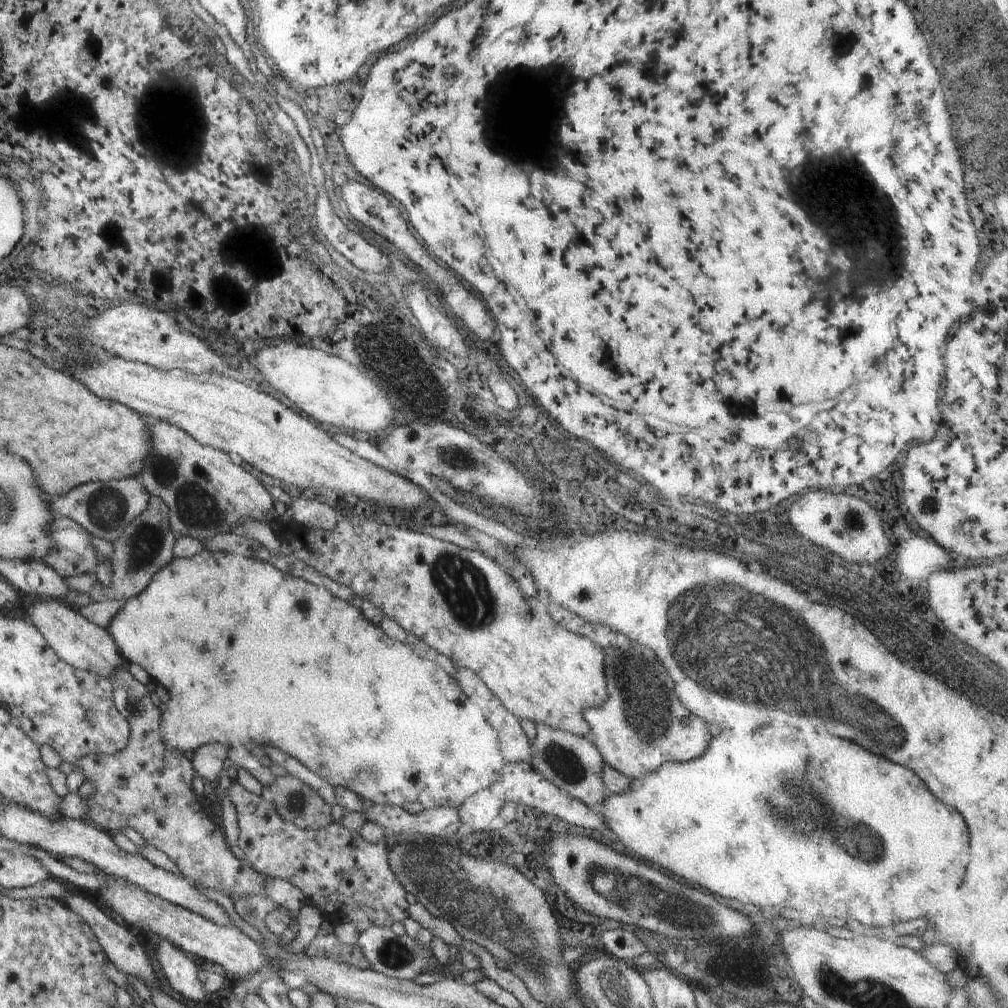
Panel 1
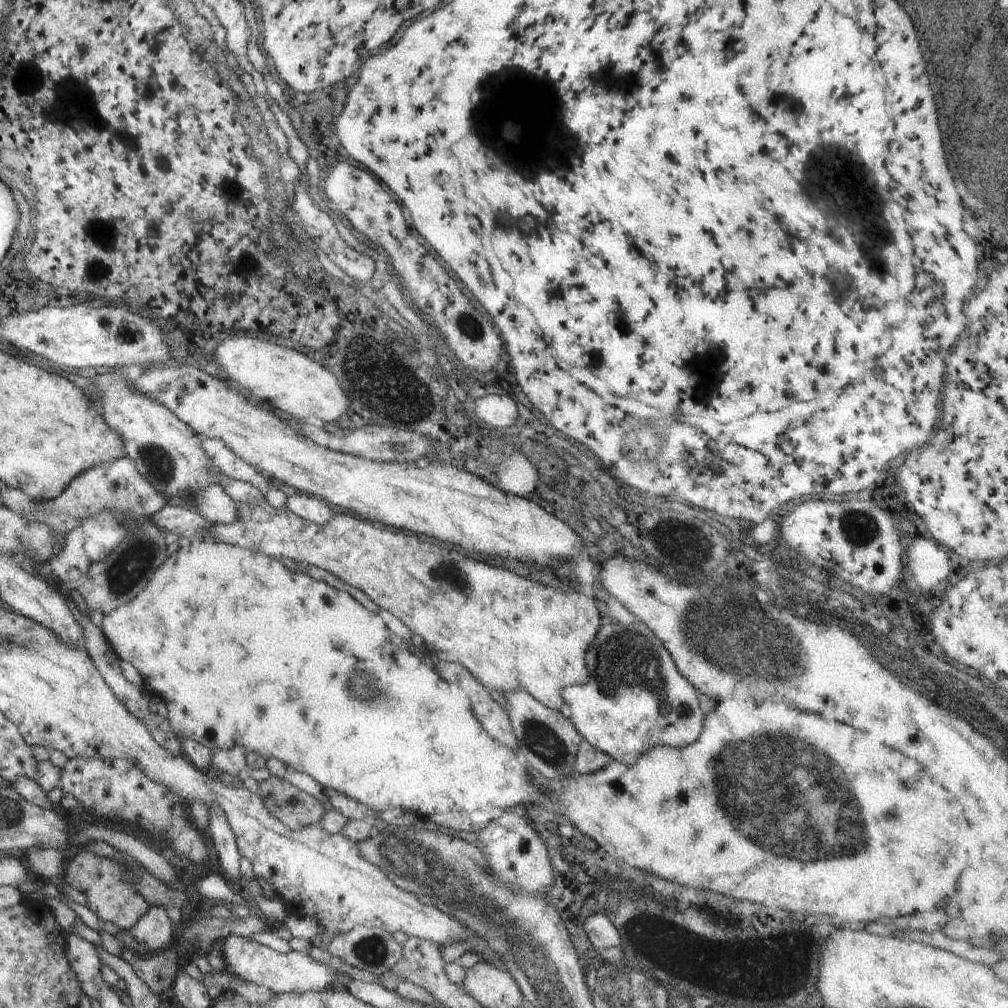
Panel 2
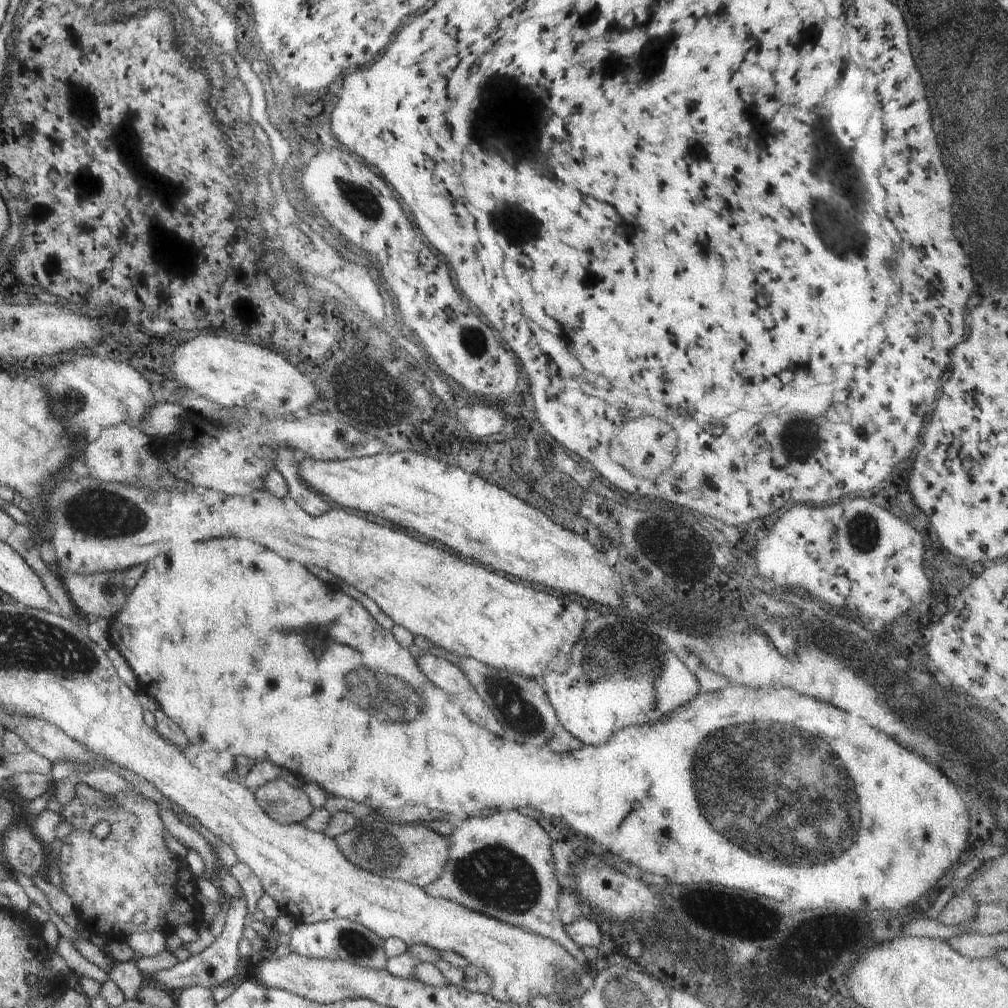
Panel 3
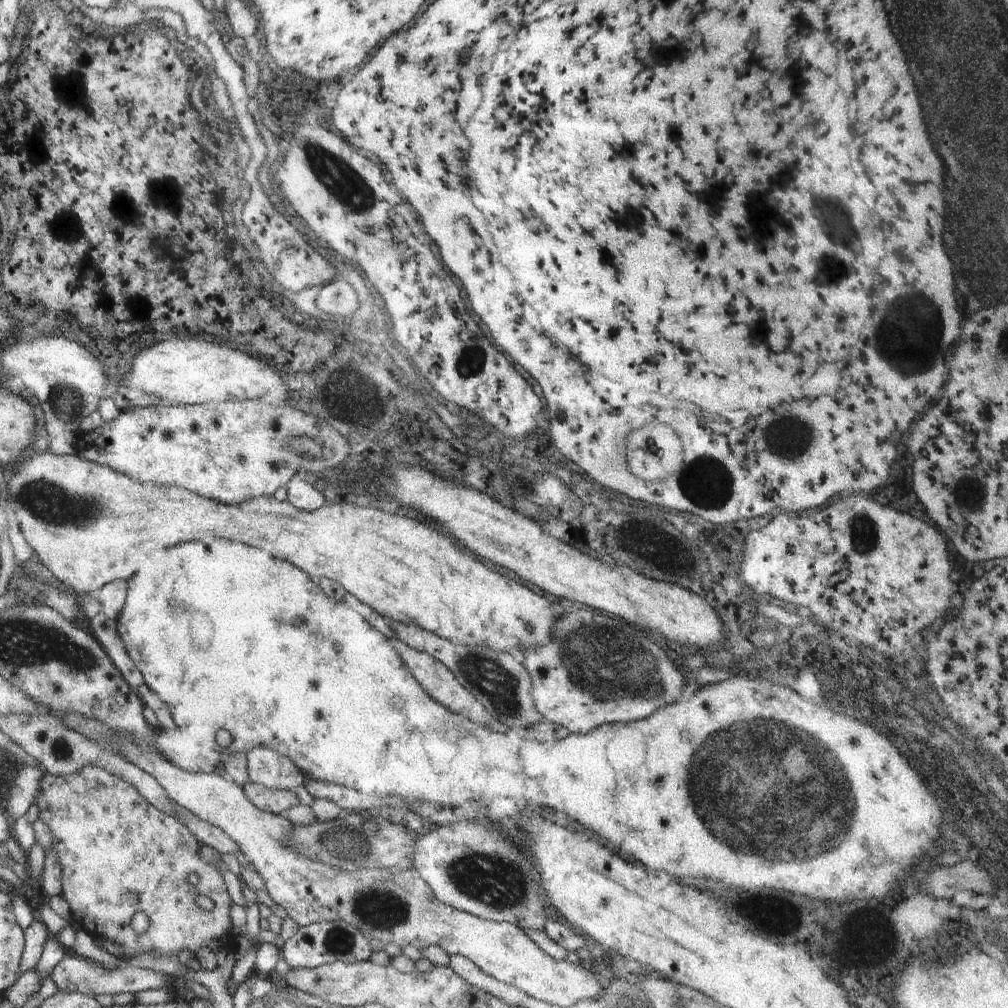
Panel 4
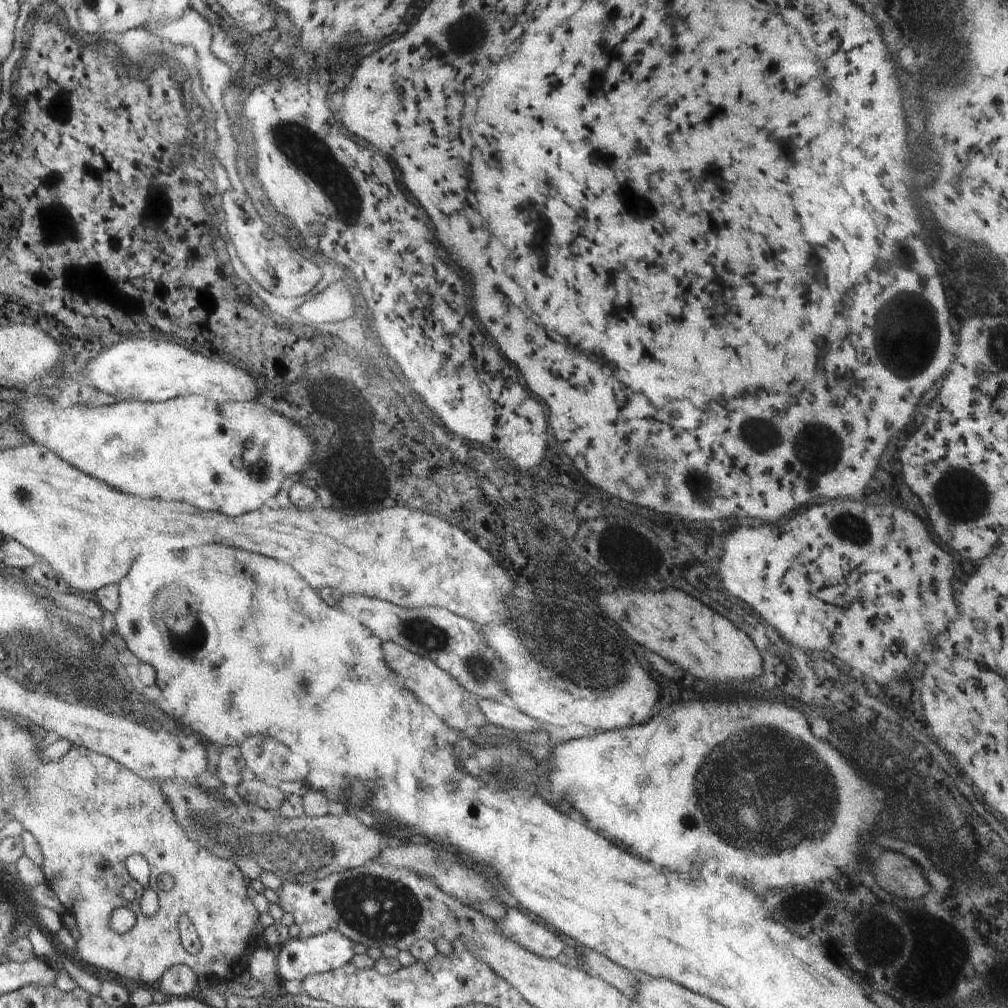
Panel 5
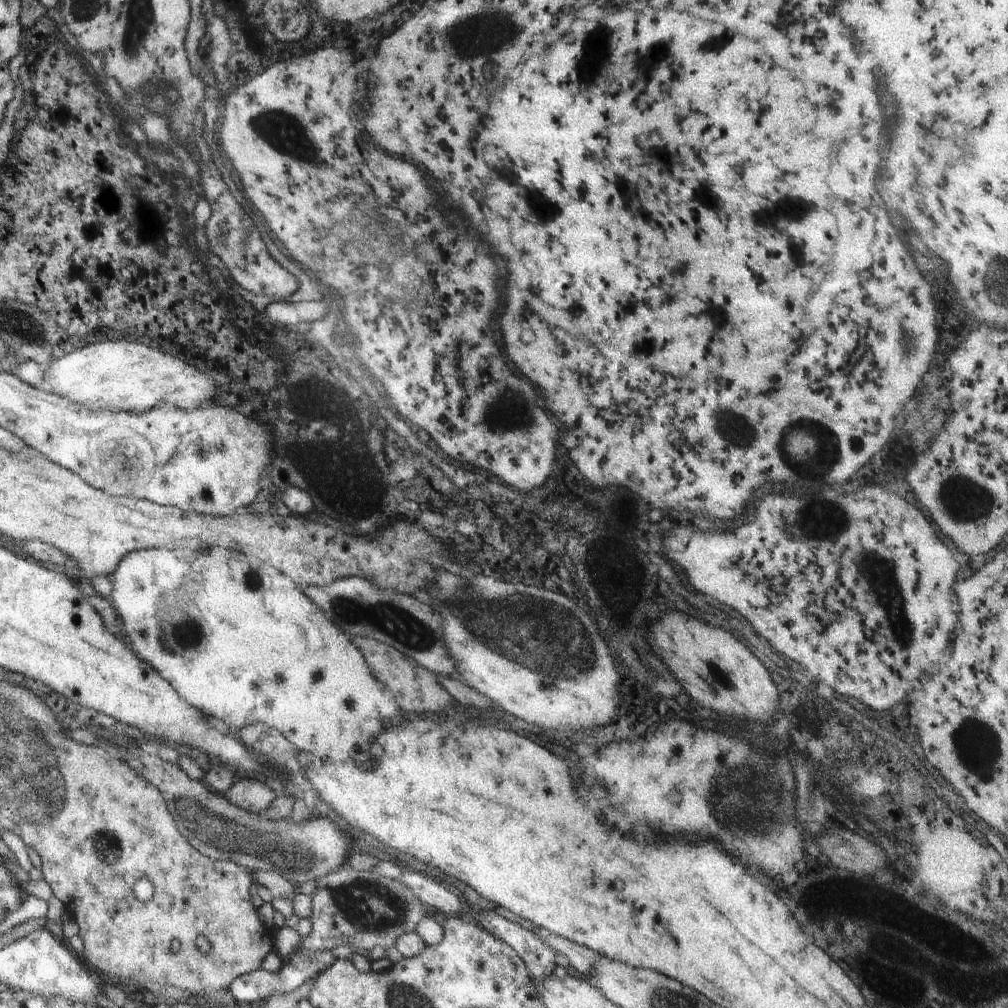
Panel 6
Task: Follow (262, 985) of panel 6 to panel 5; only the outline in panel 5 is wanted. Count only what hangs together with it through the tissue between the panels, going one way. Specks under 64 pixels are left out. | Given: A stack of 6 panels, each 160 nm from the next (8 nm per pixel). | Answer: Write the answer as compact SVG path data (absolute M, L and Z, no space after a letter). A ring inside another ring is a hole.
M336 929L309 936L305 939L290 939L276 949L277 972L282 980L302 980L309 974L331 971L351 962L354 941Z

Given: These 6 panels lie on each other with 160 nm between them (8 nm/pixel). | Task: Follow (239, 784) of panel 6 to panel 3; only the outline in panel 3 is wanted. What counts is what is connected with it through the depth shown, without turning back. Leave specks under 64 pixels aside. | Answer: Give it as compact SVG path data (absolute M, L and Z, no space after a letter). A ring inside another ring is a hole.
M278 777L253 790L256 802L281 825L302 823L314 810L303 790Z

